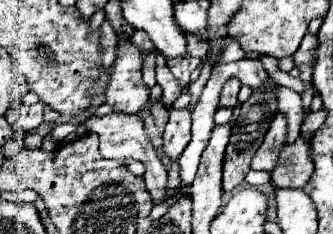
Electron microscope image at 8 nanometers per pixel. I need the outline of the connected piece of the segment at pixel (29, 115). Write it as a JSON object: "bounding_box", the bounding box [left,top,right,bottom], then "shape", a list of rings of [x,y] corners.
{"bounding_box":[16,102,45,132],"shape":[[[37,102],[30,106],[22,105],[19,107],[19,116],[16,127],[25,132],[33,132],[41,122],[43,122],[45,104]]]}

